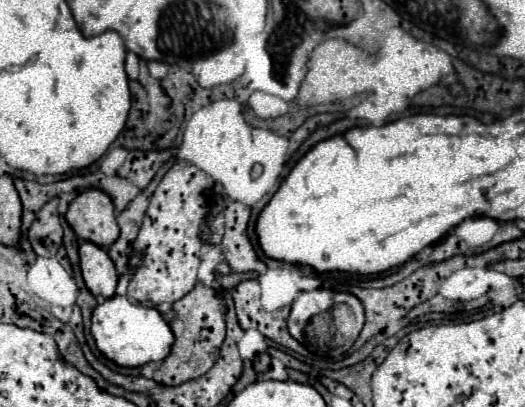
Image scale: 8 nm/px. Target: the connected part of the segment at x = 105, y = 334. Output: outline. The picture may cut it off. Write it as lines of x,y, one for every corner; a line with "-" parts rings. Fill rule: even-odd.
120,295
96,305
90,333
100,353
120,367
140,367
152,361
164,361
174,343
172,329
156,307
146,307

